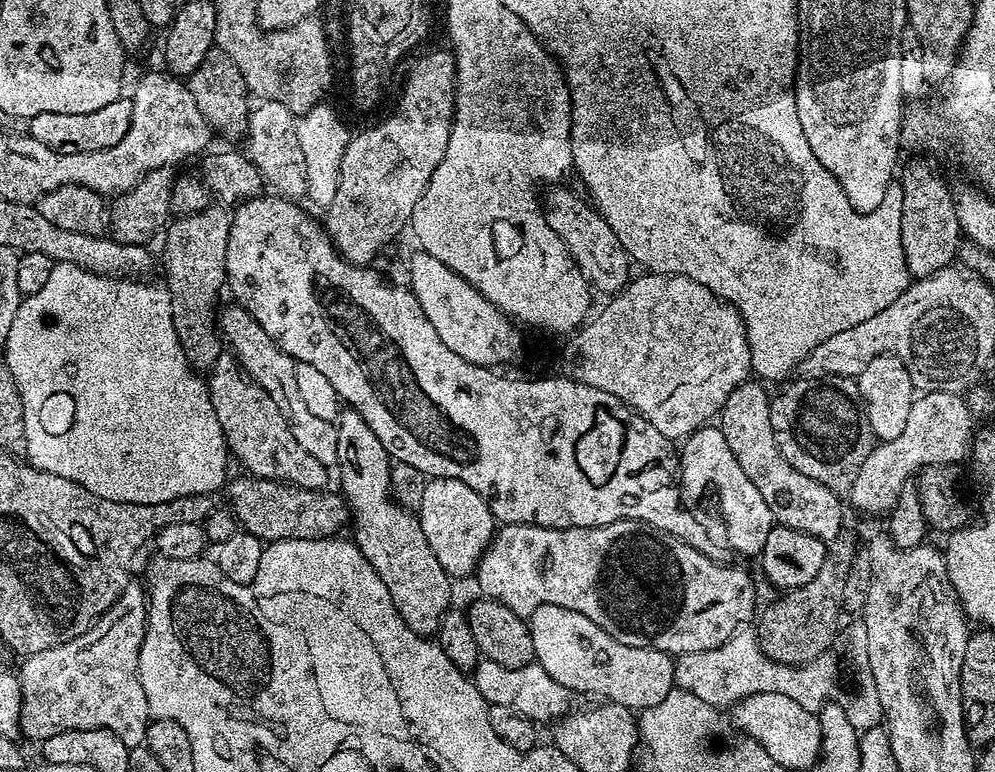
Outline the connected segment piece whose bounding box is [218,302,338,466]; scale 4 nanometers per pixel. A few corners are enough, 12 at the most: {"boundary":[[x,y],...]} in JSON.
{"boundary":[[239,302],[218,329],[248,376],[274,398],[294,438],[326,466],[337,425],[306,410],[296,361]]}

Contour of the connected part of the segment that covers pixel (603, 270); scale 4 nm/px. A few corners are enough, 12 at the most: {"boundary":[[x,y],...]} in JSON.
{"boundary":[[561,183],[550,230],[597,293],[624,291],[630,257],[610,222]]}

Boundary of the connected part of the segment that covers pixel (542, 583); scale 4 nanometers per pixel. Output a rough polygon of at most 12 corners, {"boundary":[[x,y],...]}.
{"boundary":[[641,520],[497,527],[479,595],[626,646],[714,650],[748,572]]}

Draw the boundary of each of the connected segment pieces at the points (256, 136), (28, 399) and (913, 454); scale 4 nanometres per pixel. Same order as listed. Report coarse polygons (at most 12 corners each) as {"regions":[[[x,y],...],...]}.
{"regions":[[[285,102],[248,113],[246,155],[261,181],[304,198],[306,158]],[[56,262],[2,346],[26,456],[114,502],[229,475],[171,294]],[[961,393],[917,395],[902,433],[873,445],[848,495],[887,515],[920,469],[967,459]]]}

